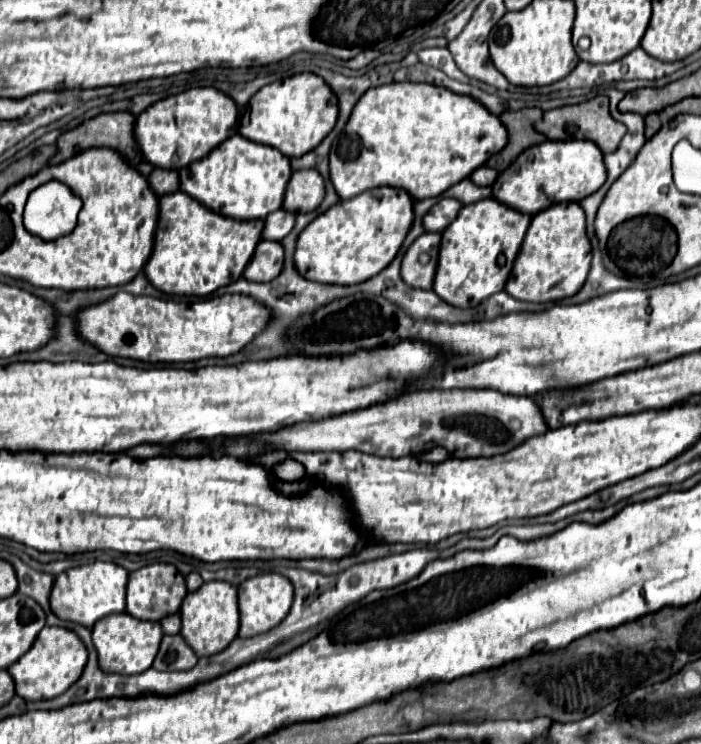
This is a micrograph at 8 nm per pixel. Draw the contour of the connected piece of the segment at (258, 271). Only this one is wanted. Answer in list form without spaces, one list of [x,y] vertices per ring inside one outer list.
[[[263,239],[261,245],[257,245],[257,253],[253,253],[253,261],[249,261],[249,265],[245,267],[243,279],[259,283],[271,281],[273,277],[277,277],[277,273],[281,273],[281,261],[283,261],[281,243]]]

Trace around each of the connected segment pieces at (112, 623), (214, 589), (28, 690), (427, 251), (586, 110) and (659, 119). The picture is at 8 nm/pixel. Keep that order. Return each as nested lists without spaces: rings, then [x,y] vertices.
[[[129,613],[107,615],[93,625],[93,643],[99,653],[99,667],[109,673],[135,675],[143,673],[151,667],[153,657],[157,655],[157,645],[161,643],[161,625],[151,621],[137,621],[129,617]]]
[[[225,581],[203,583],[197,591],[187,593],[179,615],[181,615],[181,637],[197,653],[197,657],[211,657],[225,649],[239,629],[239,607],[237,607],[237,587]]]
[[[43,627],[29,653],[25,653],[21,661],[15,661],[7,671],[13,677],[15,693],[19,697],[23,697],[25,701],[41,701],[65,693],[73,685],[73,681],[81,677],[85,669],[85,657],[87,649],[73,631],[63,627]]]
[[[423,233],[405,251],[401,261],[401,279],[415,289],[429,289],[433,285],[433,269],[437,269],[437,241],[441,233]]]
[[[597,95],[589,101],[583,101],[579,105],[565,105],[553,111],[543,113],[543,117],[533,125],[539,133],[543,133],[547,139],[589,139],[593,141],[603,153],[613,153],[619,147],[619,141],[625,135],[625,125],[615,121],[609,115],[609,99],[605,95]]]
[[[653,113],[653,115],[647,115],[645,117],[645,137],[649,139],[663,123],[663,113]]]

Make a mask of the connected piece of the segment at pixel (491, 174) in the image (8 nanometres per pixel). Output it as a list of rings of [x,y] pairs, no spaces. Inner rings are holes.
[[[479,167],[473,171],[473,175],[469,175],[469,179],[475,183],[475,185],[493,185],[493,181],[497,179],[497,171],[491,169],[491,167]]]

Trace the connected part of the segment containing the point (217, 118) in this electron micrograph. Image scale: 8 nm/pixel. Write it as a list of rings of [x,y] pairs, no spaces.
[[[195,87],[147,107],[135,119],[133,135],[147,163],[163,169],[181,169],[203,159],[221,141],[233,135],[237,131],[237,119],[239,107],[231,97],[213,87]]]

